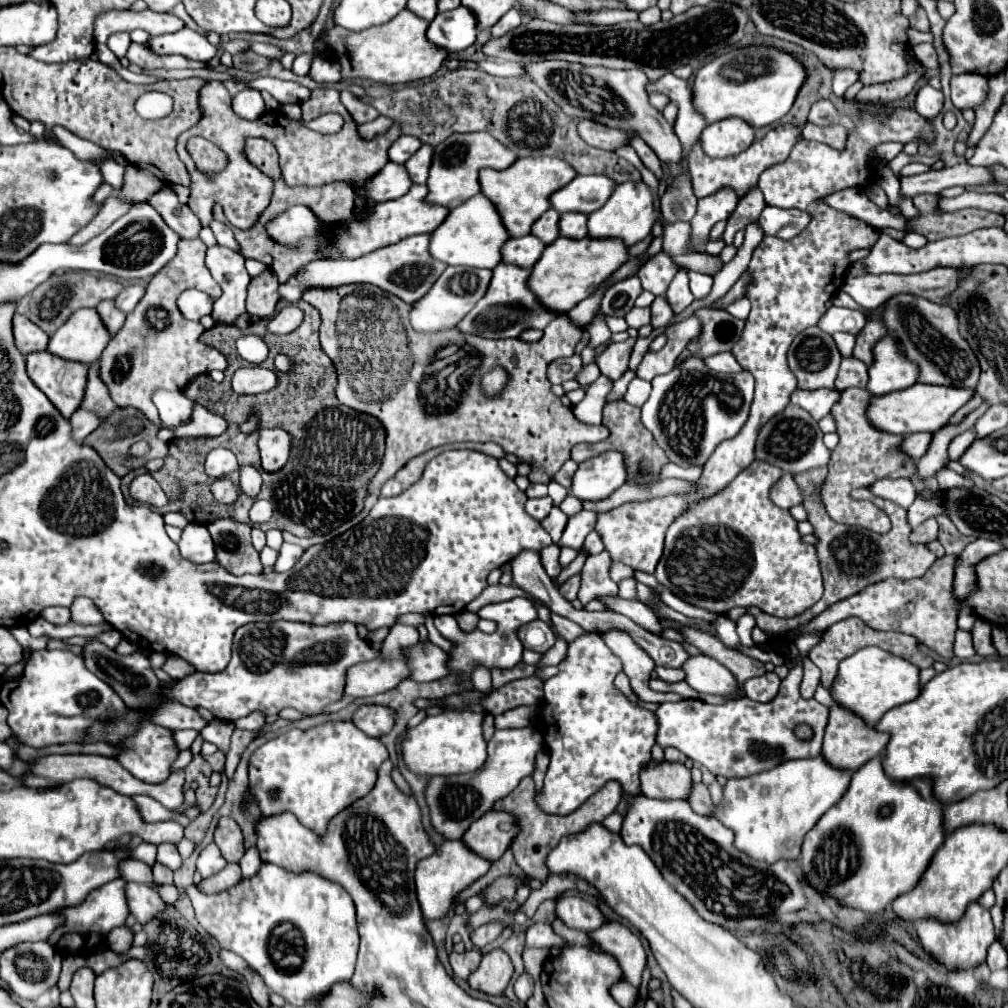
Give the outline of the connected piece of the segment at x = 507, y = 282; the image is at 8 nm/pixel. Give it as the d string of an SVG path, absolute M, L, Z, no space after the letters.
M498 264L492 272L494 274L486 296L474 306L474 310L470 310L470 314L466 314L466 318L462 318L462 322L458 322L456 328L462 330L462 334L474 334L480 338L516 338L526 328L544 330L544 326L556 314L538 304L532 292L526 288L526 278L530 270L512 264Z

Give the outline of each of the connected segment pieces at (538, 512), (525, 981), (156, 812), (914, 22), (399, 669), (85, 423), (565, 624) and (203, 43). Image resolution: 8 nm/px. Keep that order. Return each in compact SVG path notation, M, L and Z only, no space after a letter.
M544 496L544 498L532 498L526 502L526 512L530 516L534 516L536 520L542 520L552 508L552 498L550 496Z
M526 972L516 980L514 992L516 992L516 996L518 996L520 1002L526 1002L532 996L532 980L530 980L530 976Z
M132 796L132 800L138 804L140 808L140 814L146 822L160 822L160 820L176 820L180 822L183 828L186 828L190 824L190 820L184 816L184 814L174 814L166 808L162 808L158 802L154 802L152 798L148 796Z
M920 7L916 14L909 16L910 26L921 32L929 32L930 25L925 10Z
M394 624L392 630L390 630L390 634L384 640L384 646L382 646L384 658L382 660L362 662L362 664L352 666L346 672L346 688L344 688L344 694L346 696L352 696L352 698L358 698L358 696L374 696L374 694L380 694L380 692L386 692L386 690L394 688L400 680L404 680L408 676L408 668L406 668L406 662L402 658L402 648L416 644L418 642L418 636L420 636L418 634L418 628L404 626L404 624Z
M78 408L72 418L70 418L70 424L72 424L72 438L76 442L82 442L90 432L94 432L100 424L98 416L94 412L88 412L88 410L82 410Z
M552 614L552 626L554 626L556 634L562 634L562 638L566 642L572 642L576 636L580 636L584 632L578 624L574 624L572 620L568 620L564 616L558 616L558 614Z
M182 28L174 34L164 34L158 38L150 40L150 46L156 54L180 54L186 56L190 60L198 60L198 62L208 62L218 54L218 46L210 44L206 40L206 36L202 36L196 30L190 28Z

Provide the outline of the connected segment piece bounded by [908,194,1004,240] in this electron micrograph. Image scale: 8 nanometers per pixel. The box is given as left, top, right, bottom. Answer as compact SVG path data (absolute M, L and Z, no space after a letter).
M922 194L914 198L918 218L908 218L908 232L918 232L928 240L940 240L946 236L960 236L978 228L1004 226L1004 216L978 208L964 208L958 212L940 212L934 194Z

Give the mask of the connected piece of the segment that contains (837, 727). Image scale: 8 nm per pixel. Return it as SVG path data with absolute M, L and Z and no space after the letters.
M818 686L814 698L820 704L830 708L830 718L828 718L828 726L826 726L826 734L824 734L824 744L822 744L822 756L826 758L826 762L830 762L830 766L838 766L838 770L854 770L856 772L860 766L864 766L868 760L872 760L886 748L890 736L886 732L878 732L878 730L866 726L862 722L862 718L854 716L852 712L842 710L842 706L832 702L830 692L824 686Z

